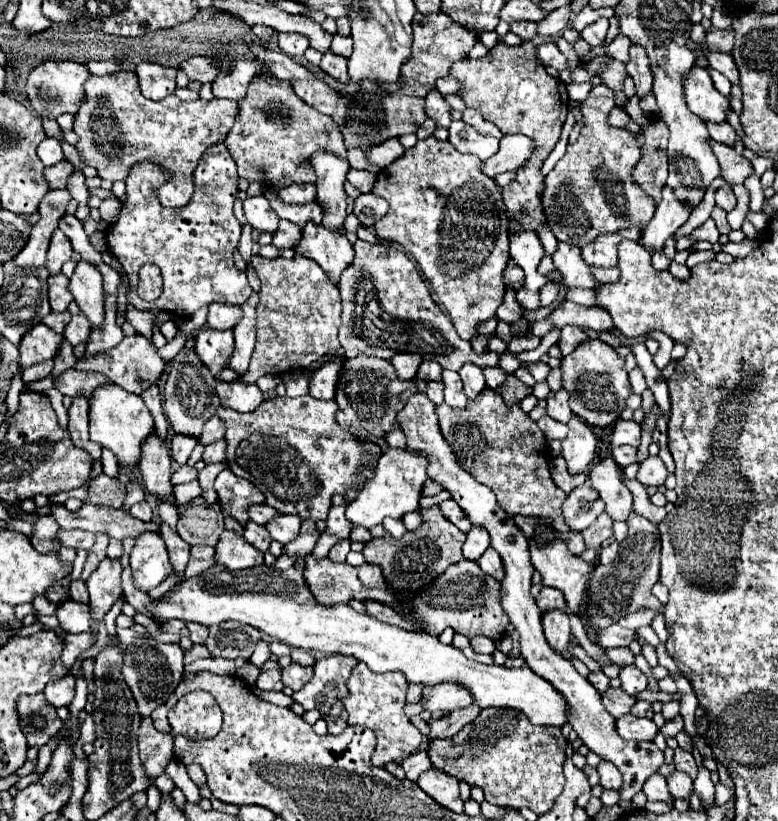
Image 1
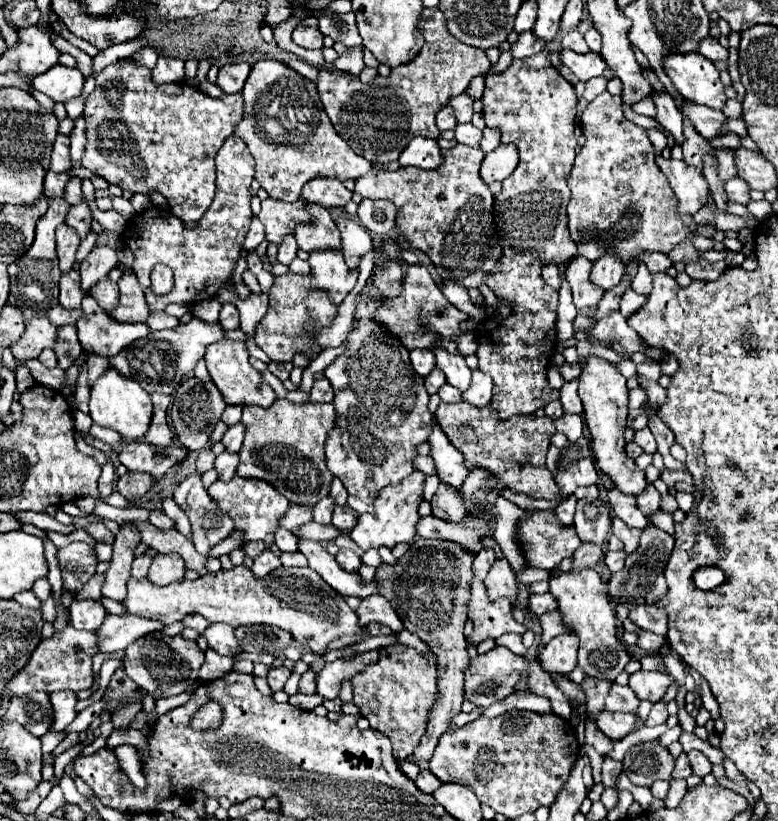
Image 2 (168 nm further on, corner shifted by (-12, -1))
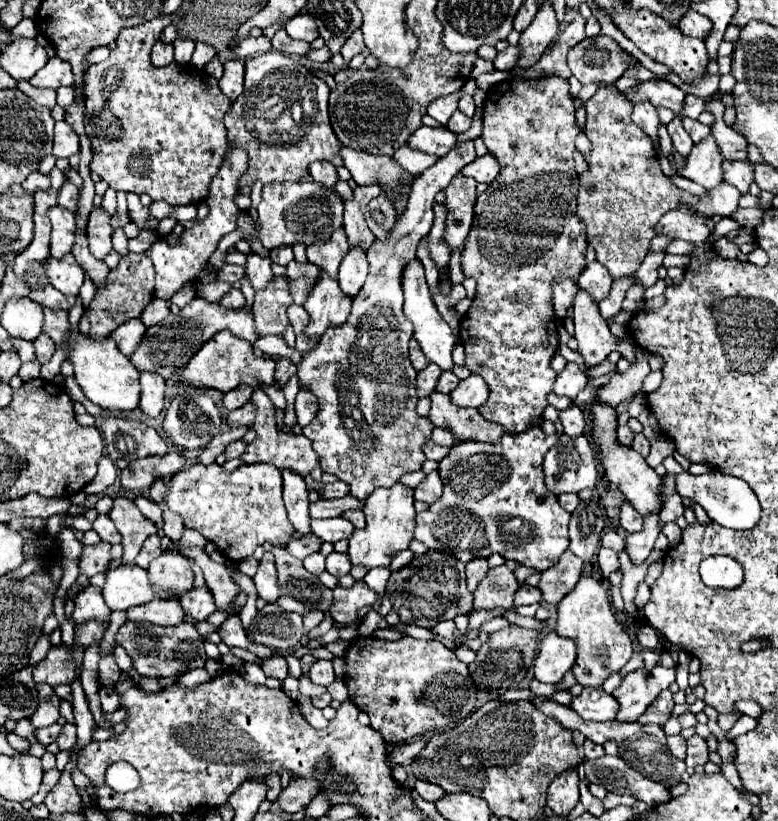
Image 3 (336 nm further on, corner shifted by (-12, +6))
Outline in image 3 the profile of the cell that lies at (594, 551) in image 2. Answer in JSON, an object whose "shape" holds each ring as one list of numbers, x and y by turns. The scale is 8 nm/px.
{"shape":[[567,550,561,560,555,564,555,568,549,568,541,572,539,590,543,592,543,600,547,606,557,606,559,600,575,588,579,576,583,570,583,560,575,556,571,550]]}

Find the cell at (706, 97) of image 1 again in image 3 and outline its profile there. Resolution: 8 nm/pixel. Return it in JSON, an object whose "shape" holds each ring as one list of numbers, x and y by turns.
{"shape":[[625,4,625,8,621,8,621,12,617,12,617,16,613,16,613,24,647,56,651,56,655,62,667,66,669,70,673,70,683,82,693,84,697,80,701,80,707,74,707,64,709,64,709,56,707,56,707,48,703,40,693,40,685,34,681,34,679,28,669,28,667,24,661,24,661,20,657,20,657,16,653,16,651,12,633,12,633,8,629,8,629,4]]}

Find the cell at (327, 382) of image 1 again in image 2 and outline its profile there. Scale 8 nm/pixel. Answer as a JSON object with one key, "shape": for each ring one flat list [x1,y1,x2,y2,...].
{"shape":[[317,379,313,383,313,389,309,393,311,403,331,403,333,401,333,389,327,379]]}

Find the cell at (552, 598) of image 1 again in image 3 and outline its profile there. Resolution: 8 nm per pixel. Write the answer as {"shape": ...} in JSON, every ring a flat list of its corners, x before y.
{"shape":[[523,584,523,586,519,588,519,592,517,592,517,596,515,596,513,606,519,608,519,606,525,606,525,604,539,604,541,598,543,598,543,594,541,594,539,588,533,588,533,586]]}

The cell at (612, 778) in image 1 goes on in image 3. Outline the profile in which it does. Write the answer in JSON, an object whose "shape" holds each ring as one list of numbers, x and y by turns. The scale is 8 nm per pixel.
{"shape":[[585,740,583,748,585,748,585,758,587,758,587,760,597,760,597,758,605,756,605,750,603,750,603,746,599,746,599,744,593,744,591,740]]}

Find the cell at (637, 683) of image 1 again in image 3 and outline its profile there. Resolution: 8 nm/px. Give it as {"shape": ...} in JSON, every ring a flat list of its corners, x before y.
{"shape":[[655,666,651,672,645,668,639,668,635,672,629,672,621,686,613,692,613,696,619,700,619,722,633,722,637,720,651,702,659,696,661,690,667,690,675,682,675,670]]}

